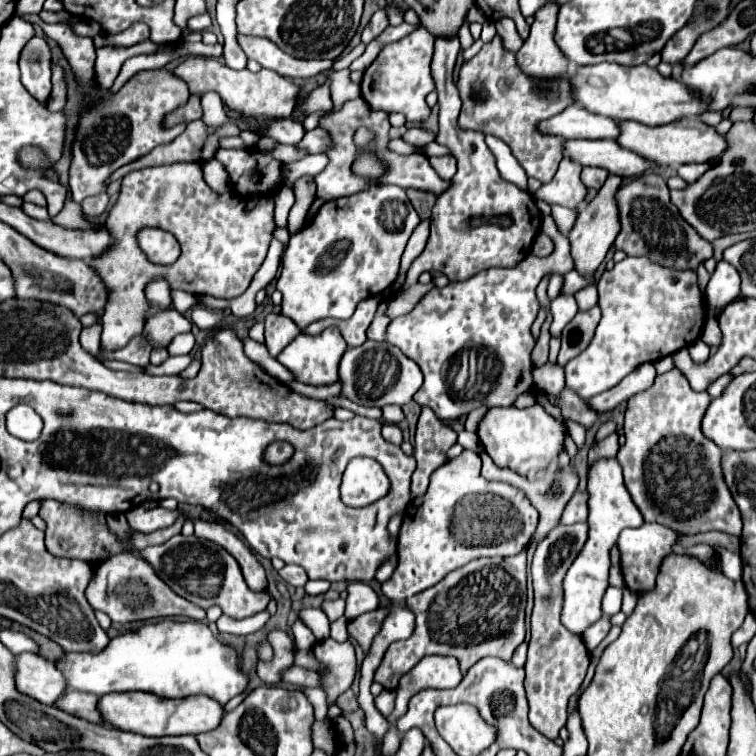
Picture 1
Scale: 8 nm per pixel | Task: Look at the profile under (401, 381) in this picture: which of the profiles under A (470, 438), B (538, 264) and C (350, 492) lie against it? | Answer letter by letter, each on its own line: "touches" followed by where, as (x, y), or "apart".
A: apart
B: touches (411, 360)
C: apart

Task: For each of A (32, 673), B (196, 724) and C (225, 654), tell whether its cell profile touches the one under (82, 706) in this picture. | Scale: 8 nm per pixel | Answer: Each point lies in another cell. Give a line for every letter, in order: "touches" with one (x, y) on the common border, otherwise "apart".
A: touches (59, 695)
B: touches (98, 711)
C: touches (83, 691)

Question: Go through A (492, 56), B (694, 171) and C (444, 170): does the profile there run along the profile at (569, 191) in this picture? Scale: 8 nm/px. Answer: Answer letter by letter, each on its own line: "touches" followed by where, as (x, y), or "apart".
A: touches (555, 172)
B: apart
C: apart

